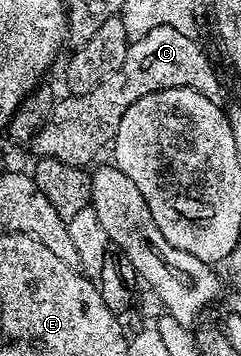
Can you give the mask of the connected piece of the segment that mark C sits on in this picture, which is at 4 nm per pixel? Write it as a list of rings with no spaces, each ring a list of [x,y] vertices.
[[[157,25],[143,36],[130,41],[123,64],[103,78],[85,94],[66,95],[52,105],[51,115],[34,135],[34,155],[53,158],[72,166],[86,167],[95,154],[112,139],[116,121],[135,100],[172,87],[191,87],[212,103],[224,103],[219,78],[204,50],[192,35],[179,32],[170,25]]]

